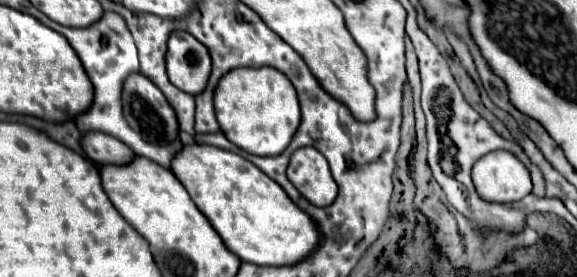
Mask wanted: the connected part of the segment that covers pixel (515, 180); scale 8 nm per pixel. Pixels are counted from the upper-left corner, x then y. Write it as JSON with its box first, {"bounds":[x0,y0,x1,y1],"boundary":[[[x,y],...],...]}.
{"bounds":[472,150,532,202],"boundary":[[[504,150],[482,156],[472,168],[472,180],[478,194],[488,202],[514,202],[532,192],[528,168]]]}

